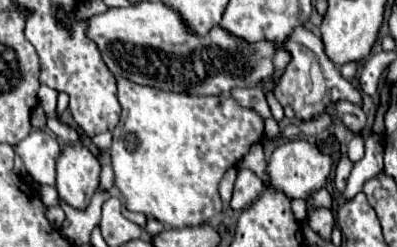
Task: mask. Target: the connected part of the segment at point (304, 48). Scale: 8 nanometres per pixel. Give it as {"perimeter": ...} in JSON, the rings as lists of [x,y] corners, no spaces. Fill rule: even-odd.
{"perimeter":[[[297,27],[295,33],[283,43],[283,47],[293,55],[291,63],[287,65],[281,81],[277,83],[273,95],[279,99],[281,105],[289,105],[295,111],[295,117],[301,121],[309,121],[313,117],[319,117],[325,113],[325,109],[341,99],[363,105],[361,93],[341,77],[339,69],[329,61],[329,57],[323,51],[323,43],[319,37],[315,37],[307,27]],[[311,67],[313,67],[313,81],[311,81]]]}

